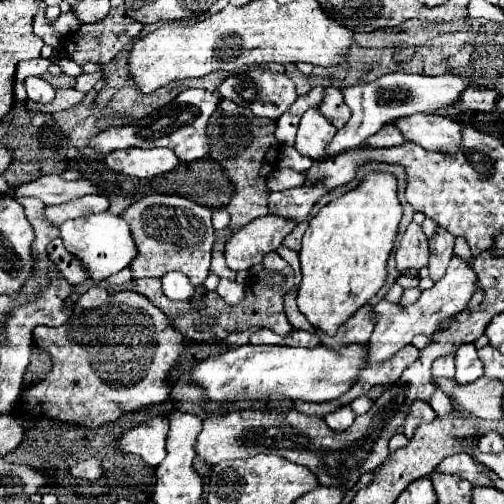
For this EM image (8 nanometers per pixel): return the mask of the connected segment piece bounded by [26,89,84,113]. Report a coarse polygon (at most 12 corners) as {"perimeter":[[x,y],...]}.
{"perimeter":[[56,89],[52,103],[26,101],[32,111],[56,113],[84,99],[76,89]]}

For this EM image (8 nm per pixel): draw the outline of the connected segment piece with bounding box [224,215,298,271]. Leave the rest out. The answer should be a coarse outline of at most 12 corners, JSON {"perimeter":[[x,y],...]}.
{"perimeter":[[250,221],[226,245],[226,263],[246,271],[276,251],[298,221]]}

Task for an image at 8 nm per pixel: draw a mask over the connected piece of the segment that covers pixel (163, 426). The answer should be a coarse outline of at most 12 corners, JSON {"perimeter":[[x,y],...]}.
{"perimeter":[[154,417],[116,441],[150,467],[166,457],[168,419]]}

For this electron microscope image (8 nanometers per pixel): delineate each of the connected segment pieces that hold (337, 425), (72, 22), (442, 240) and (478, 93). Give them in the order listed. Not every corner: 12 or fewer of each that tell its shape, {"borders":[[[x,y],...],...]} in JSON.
{"borders":[[[348,405],[324,417],[334,431],[346,431],[356,413]],[[74,13],[50,23],[54,31],[68,35],[80,27]],[[438,225],[430,245],[430,277],[440,281],[452,259],[454,235]],[[496,89],[464,91],[462,101],[448,111],[456,117],[470,111],[492,111]]]}

